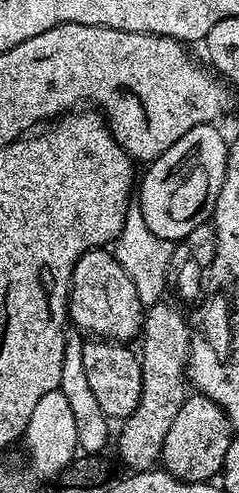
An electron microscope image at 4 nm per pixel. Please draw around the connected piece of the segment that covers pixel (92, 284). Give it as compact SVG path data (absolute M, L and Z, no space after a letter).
M109 249L89 250L76 260L70 281L68 318L83 335L130 344L141 335L143 317L144 308L140 296L136 296L136 284L132 284L128 272L124 272Z

